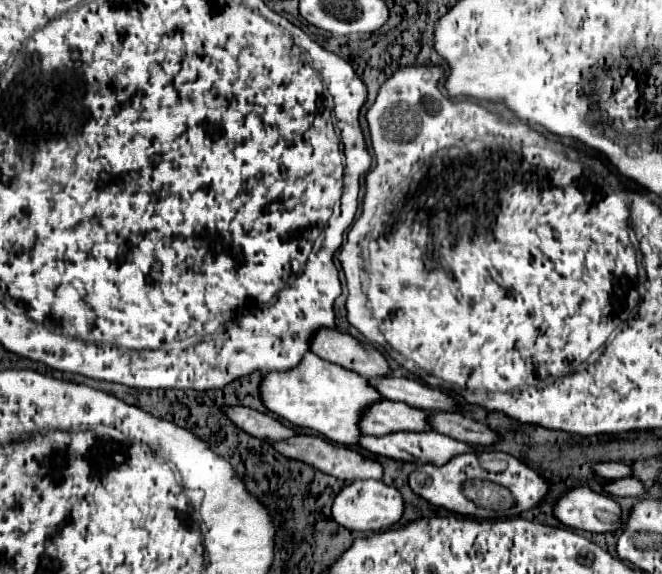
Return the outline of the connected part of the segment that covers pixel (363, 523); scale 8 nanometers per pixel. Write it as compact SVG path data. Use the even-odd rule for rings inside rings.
M365 479L353 481L336 495L331 508L331 516L339 525L351 531L383 531L397 523L403 515L403 499L395 487L387 487L381 481Z

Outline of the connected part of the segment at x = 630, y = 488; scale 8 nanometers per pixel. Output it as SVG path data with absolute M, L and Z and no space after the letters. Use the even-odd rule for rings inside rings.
M635 477L609 481L609 483L603 485L603 491L613 495L613 497L643 497L645 495L643 483L639 479L635 479Z

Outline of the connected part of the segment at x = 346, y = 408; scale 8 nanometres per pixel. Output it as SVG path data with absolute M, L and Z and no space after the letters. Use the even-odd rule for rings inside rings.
M313 351L303 355L301 363L295 365L291 371L263 373L259 385L259 397L269 411L289 421L293 427L317 431L327 439L347 447L355 445L361 435L359 431L361 411L367 405L381 399L381 395L373 387L369 387L365 377L339 365L327 363Z

